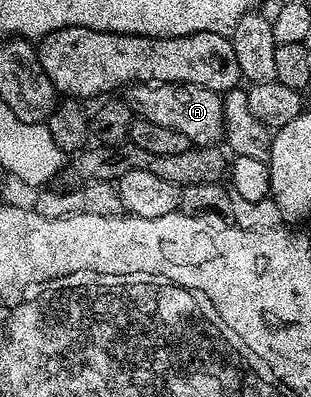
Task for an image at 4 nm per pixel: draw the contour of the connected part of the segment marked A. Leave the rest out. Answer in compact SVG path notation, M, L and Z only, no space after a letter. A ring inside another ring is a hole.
M152 82L130 85L126 92L127 104L138 119L157 122L157 126L169 126L173 130L181 130L181 134L185 134L185 138L189 138L194 147L210 148L224 139L223 96L212 88L203 88L200 84Z

